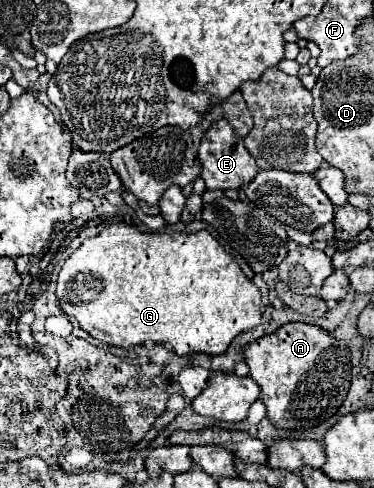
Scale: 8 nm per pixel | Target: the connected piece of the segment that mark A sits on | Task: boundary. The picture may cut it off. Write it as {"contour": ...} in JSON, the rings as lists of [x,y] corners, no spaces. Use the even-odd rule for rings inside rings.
{"contour":[[[287,323],[275,333],[249,343],[245,347],[245,363],[251,369],[249,377],[261,387],[267,419],[279,429],[309,429],[315,427],[315,423],[323,423],[323,419],[335,415],[339,403],[343,403],[343,395],[347,395],[347,383],[351,383],[349,347],[343,341],[331,337],[325,329],[307,323]]]}

